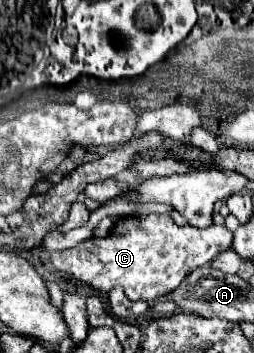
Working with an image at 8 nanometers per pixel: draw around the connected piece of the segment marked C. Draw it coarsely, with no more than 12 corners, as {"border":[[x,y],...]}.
{"border":[[123,217],[57,271],[153,303],[231,247],[225,225]]}

